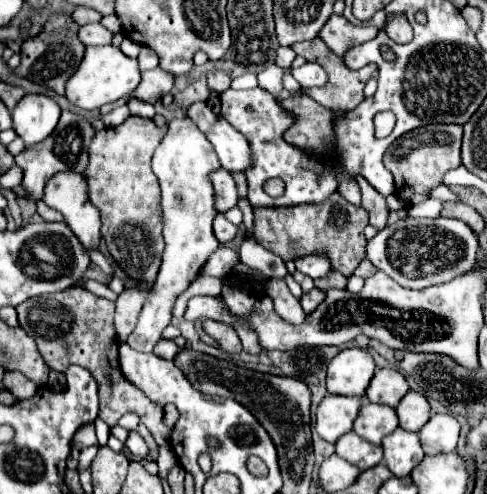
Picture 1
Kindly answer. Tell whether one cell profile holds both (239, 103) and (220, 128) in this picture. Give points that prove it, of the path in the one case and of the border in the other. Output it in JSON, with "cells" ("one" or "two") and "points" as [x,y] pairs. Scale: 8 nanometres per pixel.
{"cells":"two","points":[[220,114],[250,142],[250,147],[254,154],[254,164],[246,173]]}

